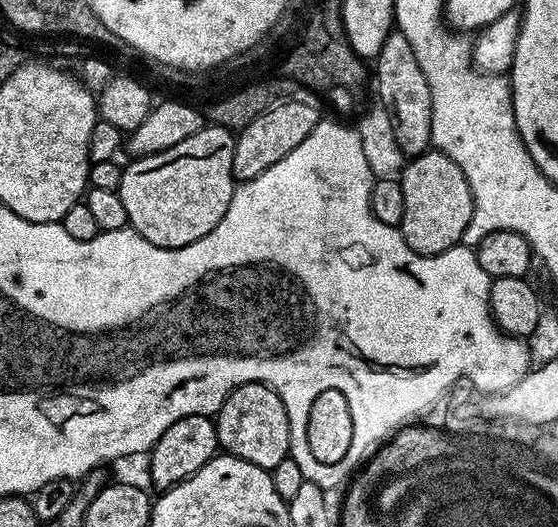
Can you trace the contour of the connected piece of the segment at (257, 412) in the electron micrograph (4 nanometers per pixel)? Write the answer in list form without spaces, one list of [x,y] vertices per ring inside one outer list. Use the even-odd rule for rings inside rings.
[[[249,382],[231,390],[216,415],[218,445],[248,464],[272,471],[290,453],[290,421],[280,396],[263,382]]]

